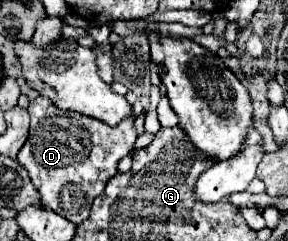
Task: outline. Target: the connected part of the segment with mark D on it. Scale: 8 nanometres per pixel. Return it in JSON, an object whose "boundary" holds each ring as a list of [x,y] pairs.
{"boundary":[[[38,95],[36,99],[30,101],[28,113],[32,119],[30,121],[30,135],[18,153],[18,161],[26,167],[34,187],[40,191],[44,207],[52,209],[54,213],[58,213],[78,225],[90,217],[92,201],[104,191],[108,179],[112,179],[116,175],[118,161],[132,153],[132,145],[136,139],[134,117],[130,115],[130,119],[122,119],[120,125],[110,127],[110,125],[106,125],[98,119],[92,119],[88,115],[80,115],[74,111],[62,111],[62,109],[54,107],[54,103],[50,103],[50,99],[42,97],[42,95]]]}

